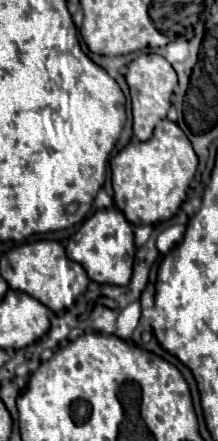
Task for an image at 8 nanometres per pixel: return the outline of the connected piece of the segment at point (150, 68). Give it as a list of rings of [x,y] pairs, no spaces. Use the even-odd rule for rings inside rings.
[[[141,54],[127,66],[125,80],[127,80],[129,92],[131,92],[133,134],[137,140],[149,140],[155,124],[167,116],[167,110],[171,106],[171,94],[173,94],[173,88],[177,84],[177,74],[175,74],[173,66],[163,56]]]

